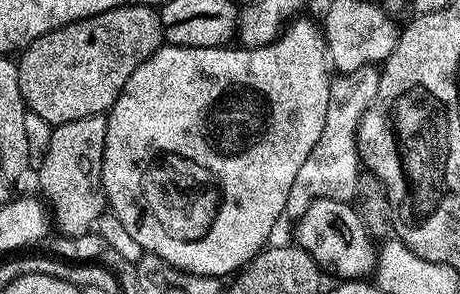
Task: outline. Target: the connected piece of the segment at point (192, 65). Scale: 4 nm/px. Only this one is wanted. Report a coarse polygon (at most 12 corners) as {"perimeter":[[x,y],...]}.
{"perimeter":[[326,35],[163,44],[102,182],[202,277],[267,248],[324,131]]}

